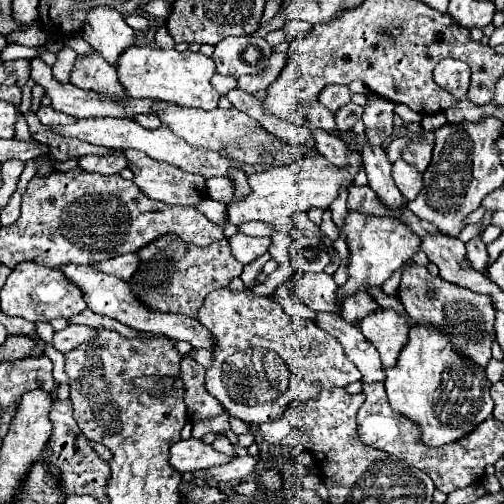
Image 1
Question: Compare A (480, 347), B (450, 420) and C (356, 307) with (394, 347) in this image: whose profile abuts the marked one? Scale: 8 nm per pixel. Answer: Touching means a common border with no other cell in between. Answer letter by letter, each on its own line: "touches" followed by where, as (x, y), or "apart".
A: touches (409, 317)
B: touches (401, 348)
C: touches (368, 314)

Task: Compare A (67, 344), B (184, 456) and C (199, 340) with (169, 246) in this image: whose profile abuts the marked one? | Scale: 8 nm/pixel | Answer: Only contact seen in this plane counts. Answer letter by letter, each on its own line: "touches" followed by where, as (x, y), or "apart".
A: apart
B: apart
C: touches (152, 308)

